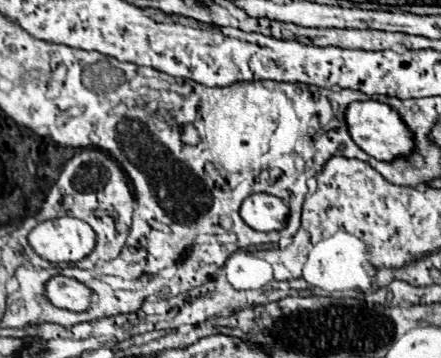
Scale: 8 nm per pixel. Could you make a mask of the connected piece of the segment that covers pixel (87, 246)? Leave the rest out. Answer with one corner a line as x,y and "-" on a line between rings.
57,218
33,228
29,244
41,258
53,264
79,262
93,252
95,232
79,218

